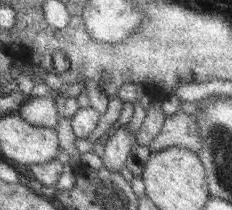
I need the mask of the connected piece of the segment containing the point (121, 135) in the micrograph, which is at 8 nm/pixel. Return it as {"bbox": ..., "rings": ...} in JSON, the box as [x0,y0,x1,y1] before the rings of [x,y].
{"bbox":[103,128,137,173],"rings":[[[116,128],[114,135],[105,145],[103,167],[109,172],[119,173],[126,168],[128,158],[137,144],[137,137],[128,128]]]}

